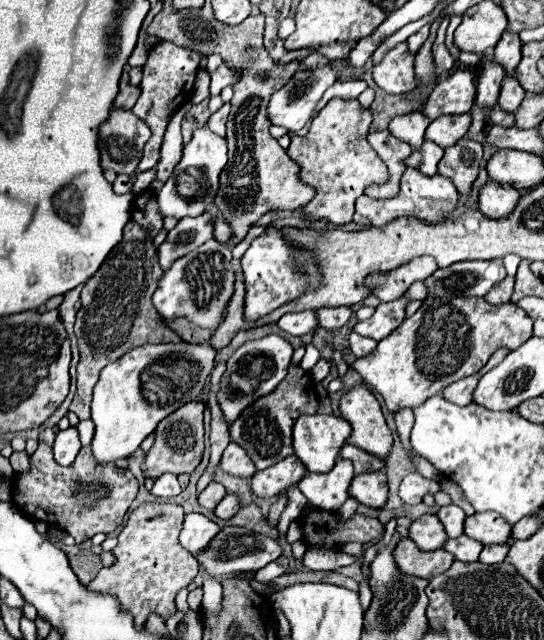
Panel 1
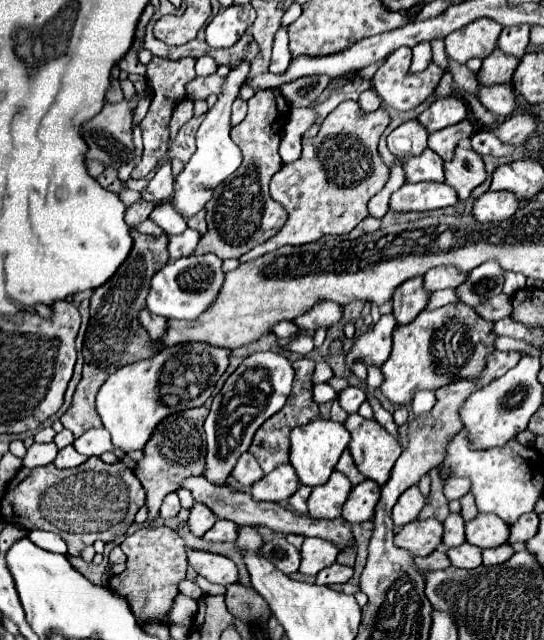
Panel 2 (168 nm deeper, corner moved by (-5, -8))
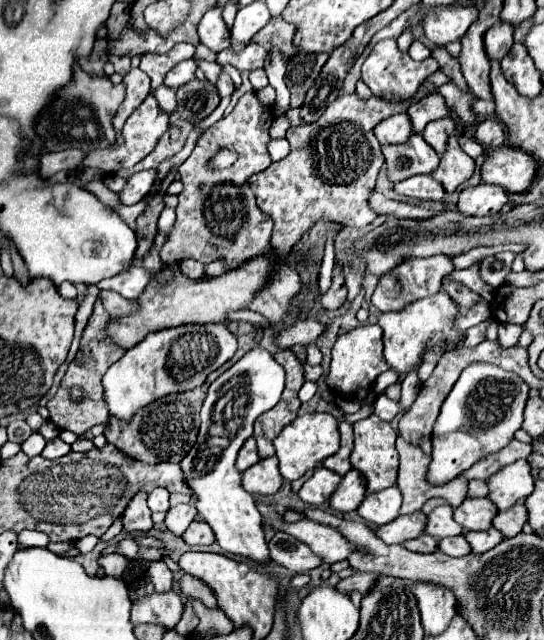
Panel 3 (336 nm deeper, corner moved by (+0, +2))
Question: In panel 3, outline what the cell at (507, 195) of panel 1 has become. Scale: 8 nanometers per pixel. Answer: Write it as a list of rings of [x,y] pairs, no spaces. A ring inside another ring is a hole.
[[[478,184],[474,188],[466,188],[460,194],[458,210],[470,216],[486,216],[496,214],[508,202],[508,192],[494,184]]]

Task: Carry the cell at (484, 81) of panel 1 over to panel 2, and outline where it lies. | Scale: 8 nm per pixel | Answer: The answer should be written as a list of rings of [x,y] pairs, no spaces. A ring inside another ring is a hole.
[[[495,48],[491,56],[483,60],[483,66],[479,70],[479,84],[491,86],[491,84],[507,84],[511,82],[511,76],[519,64],[519,58],[507,56],[505,52],[499,52]]]

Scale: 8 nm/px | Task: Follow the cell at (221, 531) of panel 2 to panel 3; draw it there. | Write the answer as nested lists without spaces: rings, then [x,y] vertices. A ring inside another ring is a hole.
[[[198,520],[198,522],[192,522],[188,526],[188,530],[182,534],[182,538],[188,542],[188,544],[212,544],[216,538],[214,538],[214,532],[210,530],[210,526],[204,522],[204,520]]]

